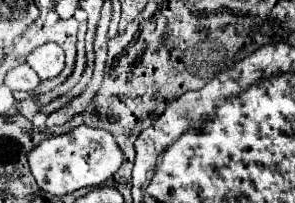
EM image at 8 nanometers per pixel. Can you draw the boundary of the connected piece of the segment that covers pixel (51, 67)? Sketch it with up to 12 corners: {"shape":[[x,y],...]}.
{"shape":[[47,42],[27,56],[41,80],[65,66],[61,46]]}

